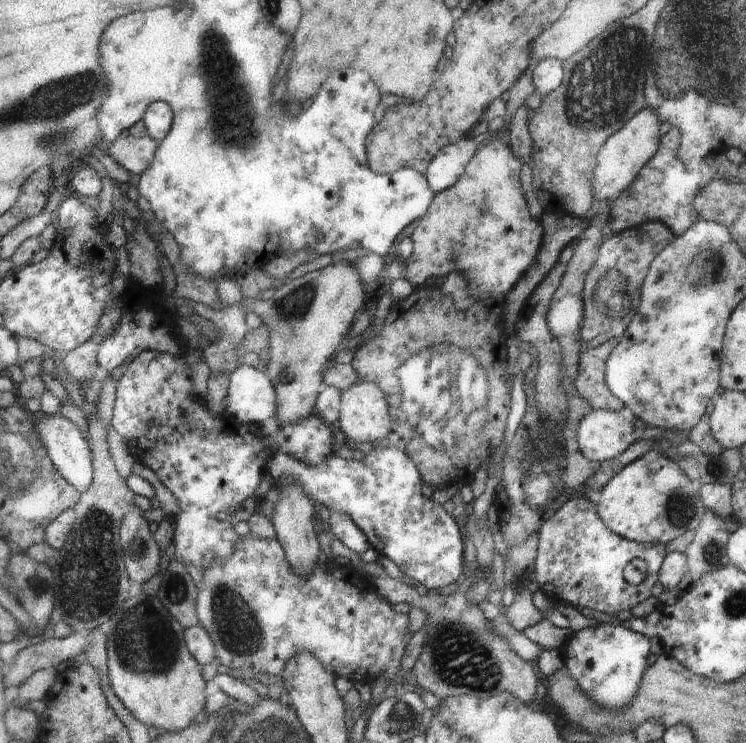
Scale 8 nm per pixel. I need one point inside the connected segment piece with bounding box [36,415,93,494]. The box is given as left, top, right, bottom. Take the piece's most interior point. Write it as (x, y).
(69, 450)

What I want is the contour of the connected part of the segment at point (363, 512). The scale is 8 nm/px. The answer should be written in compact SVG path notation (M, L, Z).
M373 449L360 461L329 456L316 467L279 453L266 466L277 483L280 479L295 483L325 514L340 511L350 515L380 557L390 558L412 583L437 592L462 574L460 530L441 504L422 496L419 469L401 449Z

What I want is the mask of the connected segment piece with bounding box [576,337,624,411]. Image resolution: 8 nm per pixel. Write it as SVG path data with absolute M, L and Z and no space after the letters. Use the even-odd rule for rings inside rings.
M610 337L598 347L584 349L581 353L580 374L576 380L577 391L594 409L619 411L624 407L623 402L610 392L605 383L606 363L619 342L616 337Z

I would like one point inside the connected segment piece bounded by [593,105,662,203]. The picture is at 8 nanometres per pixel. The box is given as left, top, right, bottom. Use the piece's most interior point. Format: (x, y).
(620, 160)

